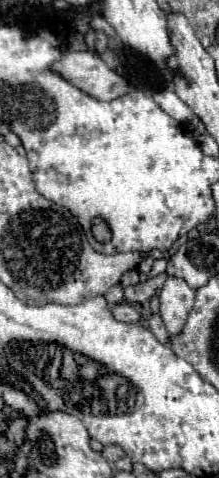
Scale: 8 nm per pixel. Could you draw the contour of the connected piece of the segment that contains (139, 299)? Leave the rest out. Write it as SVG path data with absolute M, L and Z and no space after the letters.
M159 275L157 279L149 279L145 283L125 287L125 299L129 303L145 303L157 293L157 289L159 289L159 285L163 285L163 281L165 281L165 275Z

